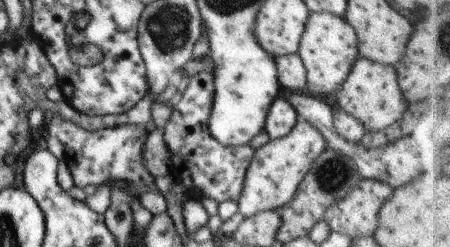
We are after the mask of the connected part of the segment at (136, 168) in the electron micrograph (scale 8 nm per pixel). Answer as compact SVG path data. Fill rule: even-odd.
M58 113L49 114L47 123L49 134L64 144L64 159L71 170L73 184L78 188L84 190L86 186L98 186L116 181L146 187L154 183L155 177L144 166L144 156L142 156L144 143L149 135L144 125L124 124L92 132L92 130L80 128L72 120L64 120Z

